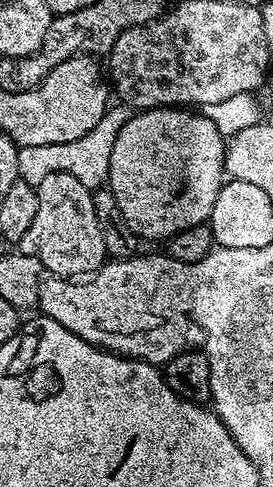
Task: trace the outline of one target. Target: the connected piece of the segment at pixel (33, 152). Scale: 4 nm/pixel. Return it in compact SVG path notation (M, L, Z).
M115 103L99 120L97 127L81 139L73 139L73 143L45 143L45 147L22 147L19 149L19 176L22 181L37 186L41 179L54 172L65 172L79 179L87 189L92 191L100 188L109 175L109 155L113 155L113 143L117 143L117 135L121 127L133 115L132 110L122 103Z

